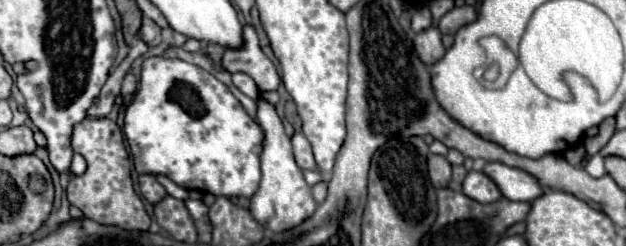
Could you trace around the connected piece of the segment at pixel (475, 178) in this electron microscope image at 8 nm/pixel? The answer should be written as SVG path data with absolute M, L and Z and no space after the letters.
M470 171L464 179L464 195L472 197L478 203L492 203L502 197L498 185L482 171Z

